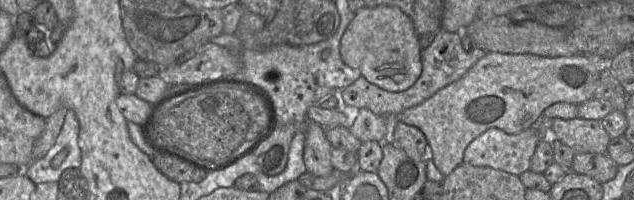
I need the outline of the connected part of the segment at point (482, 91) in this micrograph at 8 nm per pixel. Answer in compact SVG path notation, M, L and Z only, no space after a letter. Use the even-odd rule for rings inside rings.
M487 52L460 79L395 118L378 116L367 108L356 110L349 120L349 131L361 143L383 143L389 139L394 122L415 126L427 139L429 157L439 171L448 176L463 163L469 143L486 130L498 128L507 134L517 134L541 119L544 110L554 103L579 105L593 99L600 73L605 68L608 68L608 60L588 54L545 57Z

